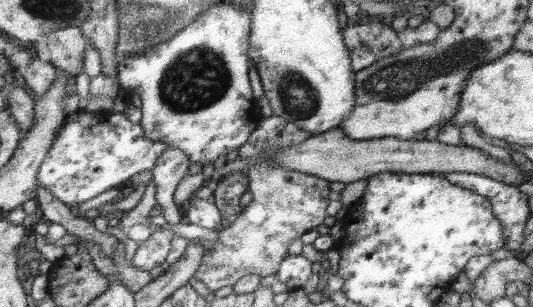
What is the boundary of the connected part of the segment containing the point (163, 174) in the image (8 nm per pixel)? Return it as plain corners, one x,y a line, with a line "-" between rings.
170,148
159,155
156,165
151,169
152,180
156,184
158,208
163,209
162,215
167,224
179,224
182,212
173,200
173,193
183,177
188,174
191,162
181,149

